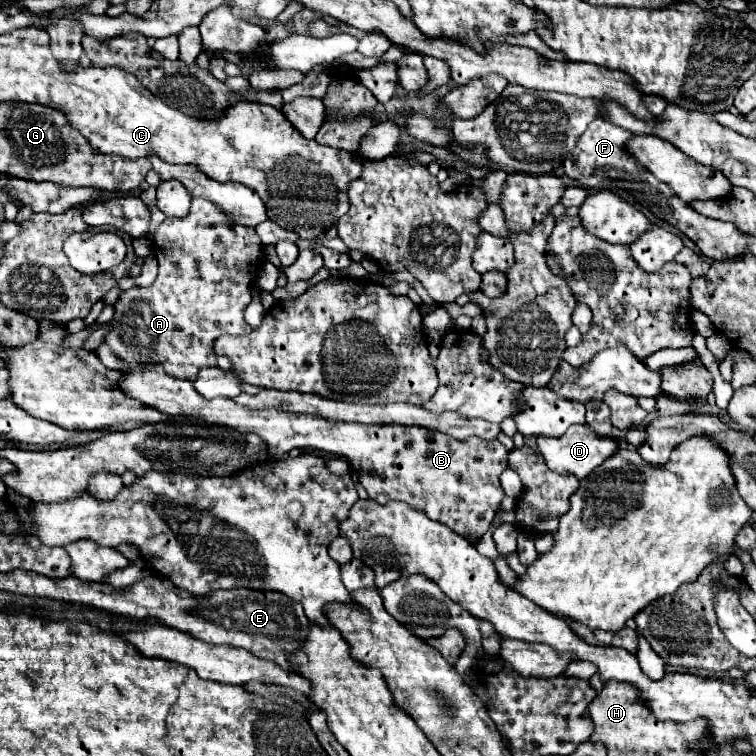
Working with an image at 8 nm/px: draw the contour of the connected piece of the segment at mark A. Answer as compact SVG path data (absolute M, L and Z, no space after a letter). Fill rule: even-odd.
M193 198L189 216L181 220L165 218L151 248L159 262L155 282L149 288L121 292L113 304L115 314L109 332L95 354L109 370L125 372L129 366L135 370L159 364L169 376L195 380L201 368L217 366L213 344L219 336L241 336L253 330L243 320L255 282L247 276L253 276L259 268L263 242L255 228L241 228L209 200Z

